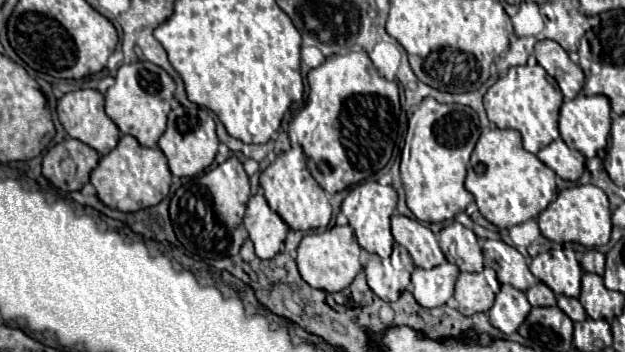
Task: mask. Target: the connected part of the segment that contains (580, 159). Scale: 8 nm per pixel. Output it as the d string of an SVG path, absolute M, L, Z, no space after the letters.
M556 139L544 149L540 149L538 159L566 181L580 179L584 171L584 163L586 163L586 157L580 151L574 153L562 139Z

